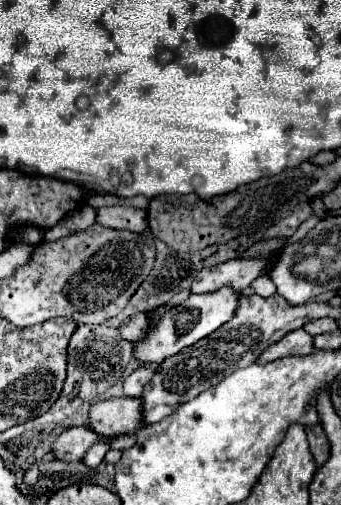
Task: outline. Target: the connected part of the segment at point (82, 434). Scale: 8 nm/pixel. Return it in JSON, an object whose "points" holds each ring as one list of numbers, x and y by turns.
{"points":[[79,426,79,428,69,428,63,434,59,434,49,450,53,452,57,460,75,462,75,460,81,460,85,450,99,440,103,438,97,436,93,430,89,430,87,426]]}

